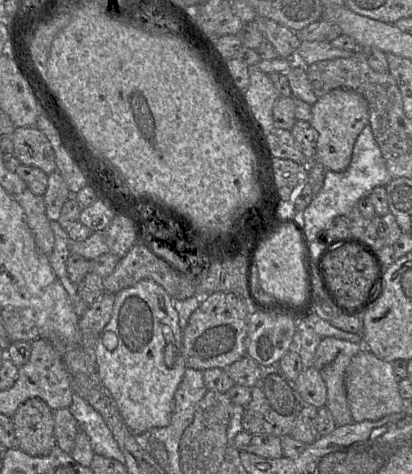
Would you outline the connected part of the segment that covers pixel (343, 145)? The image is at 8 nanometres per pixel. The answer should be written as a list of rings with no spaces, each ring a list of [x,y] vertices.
[[[336,88],[318,98],[312,105],[310,124],[316,132],[316,156],[327,171],[344,172],[350,165],[354,144],[363,128],[369,124],[367,100],[350,89]]]

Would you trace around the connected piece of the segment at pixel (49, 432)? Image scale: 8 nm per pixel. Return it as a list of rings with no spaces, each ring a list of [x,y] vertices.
[[[40,398],[22,403],[11,417],[16,447],[30,456],[47,456],[57,445],[54,411]]]

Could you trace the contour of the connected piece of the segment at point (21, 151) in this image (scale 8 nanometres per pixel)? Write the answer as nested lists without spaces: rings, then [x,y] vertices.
[[[37,127],[15,128],[12,140],[14,156],[21,164],[39,168],[47,175],[57,170],[54,150]]]

